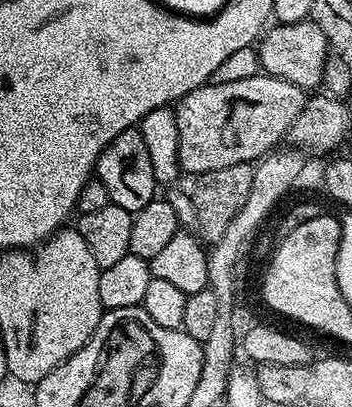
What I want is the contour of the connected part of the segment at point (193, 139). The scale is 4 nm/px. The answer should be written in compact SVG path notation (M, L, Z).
M257 75L232 83L209 83L200 85L185 97L175 102L178 123L178 159L185 174L199 175L206 171L218 171L218 167L234 167L234 163L259 162L277 148L281 140L287 138L288 129L303 110L306 100L305 90L267 75Z

